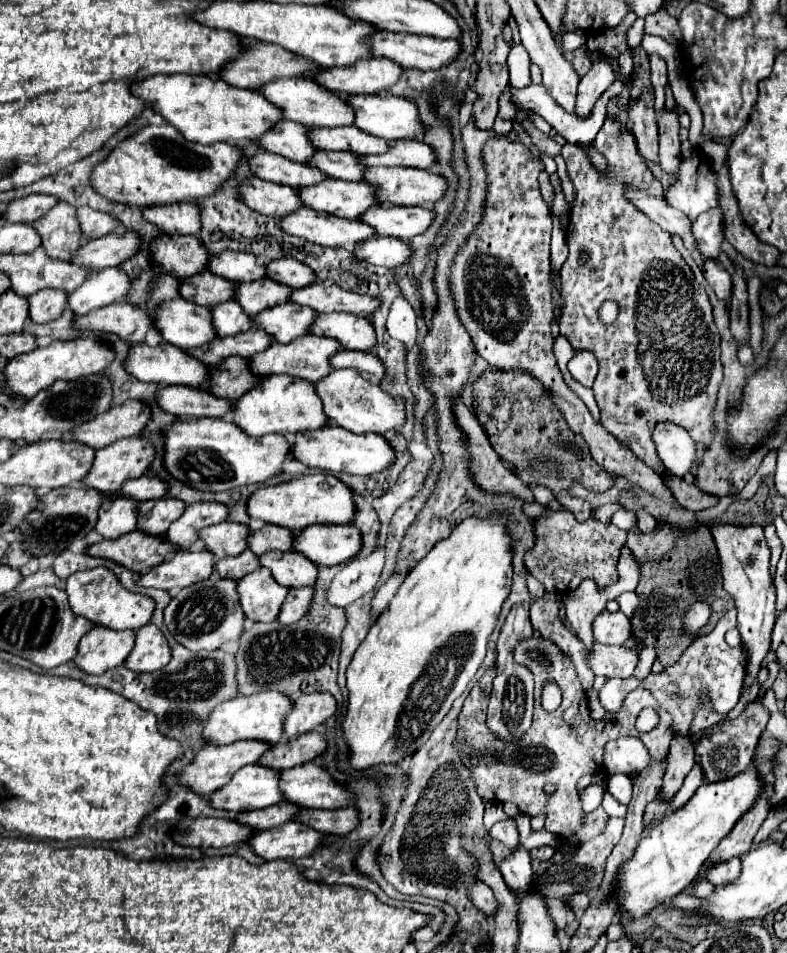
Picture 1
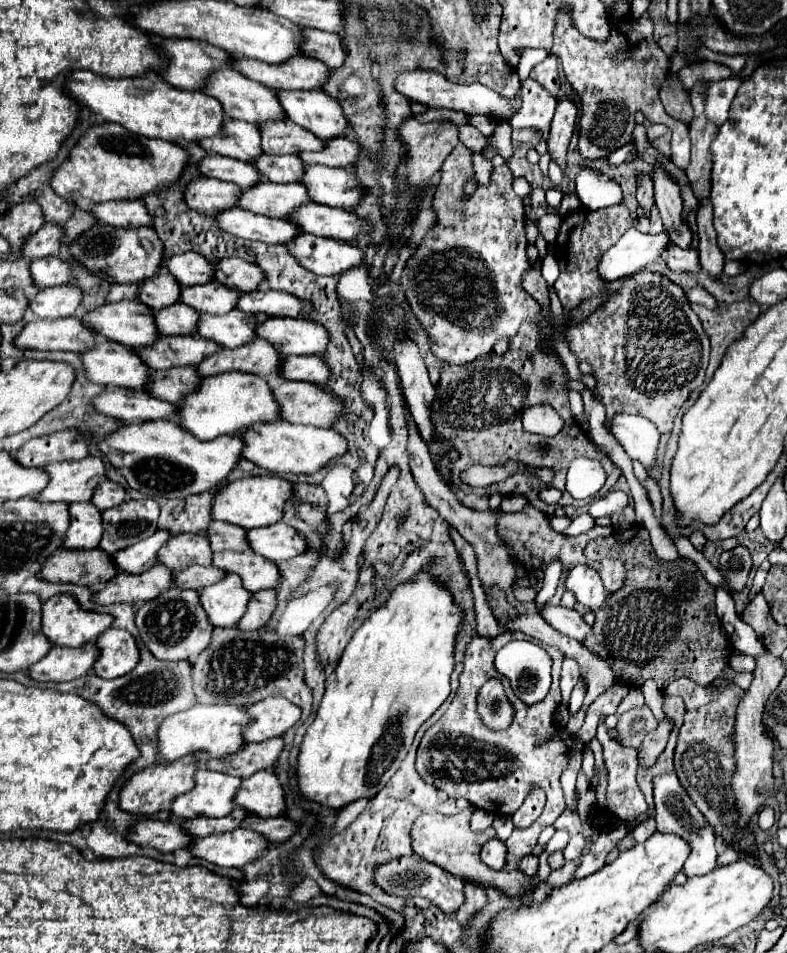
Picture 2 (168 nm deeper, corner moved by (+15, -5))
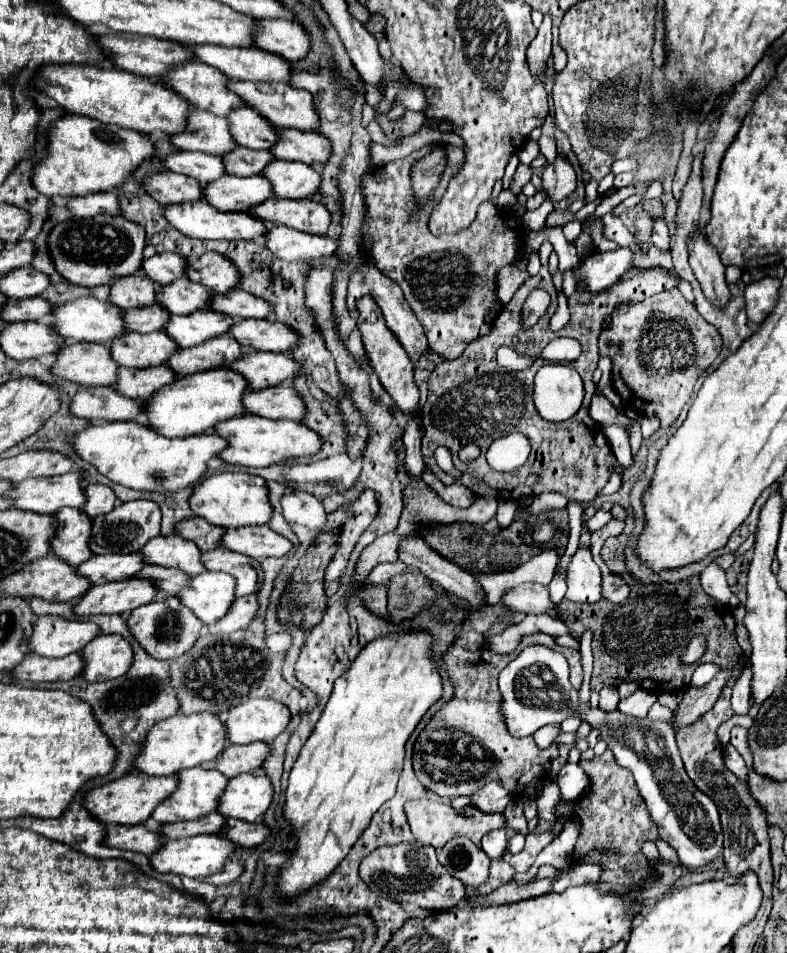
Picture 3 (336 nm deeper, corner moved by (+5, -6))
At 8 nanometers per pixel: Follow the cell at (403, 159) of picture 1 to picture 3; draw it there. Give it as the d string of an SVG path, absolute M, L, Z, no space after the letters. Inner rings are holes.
M295 128L281 130L283 140L271 148L281 160L299 160L305 164L325 164L331 156L331 142L319 132L299 132Z

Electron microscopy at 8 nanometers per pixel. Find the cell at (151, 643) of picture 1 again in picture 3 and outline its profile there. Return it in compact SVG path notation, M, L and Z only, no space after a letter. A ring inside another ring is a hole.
M99 634L83 650L87 668L85 680L105 682L125 676L133 664L133 648L121 634Z

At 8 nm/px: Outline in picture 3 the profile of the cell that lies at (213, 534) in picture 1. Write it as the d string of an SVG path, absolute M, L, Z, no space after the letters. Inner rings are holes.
M177 534L167 538L157 536L155 540L151 540L151 544L147 544L147 548L143 548L143 552L147 552L147 560L151 560L151 564L179 568L191 576L197 576L205 570L199 546Z

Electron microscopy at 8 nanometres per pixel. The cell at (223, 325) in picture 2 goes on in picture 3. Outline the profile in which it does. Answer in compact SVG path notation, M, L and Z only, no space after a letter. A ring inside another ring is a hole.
M195 312L191 316L173 316L171 324L167 324L165 332L179 340L183 348L203 344L211 338L229 334L233 328L233 318L221 312Z

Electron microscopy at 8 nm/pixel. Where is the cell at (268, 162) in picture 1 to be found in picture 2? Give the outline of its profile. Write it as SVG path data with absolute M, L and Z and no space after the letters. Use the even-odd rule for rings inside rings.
M207 155L199 165L199 173L205 177L215 177L219 181L229 181L239 187L251 187L255 181L259 183L259 173L253 165L237 159L229 159L223 155Z

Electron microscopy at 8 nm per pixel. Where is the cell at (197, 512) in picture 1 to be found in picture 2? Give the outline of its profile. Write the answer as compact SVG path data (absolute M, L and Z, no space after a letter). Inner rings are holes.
M157 531L155 535L151 535L149 539L143 539L141 543L135 543L133 547L127 547L125 551L117 551L117 555L111 555L113 565L117 567L117 571L123 573L143 573L149 567L153 567L157 563L157 551L159 547L169 539L171 533L167 531Z

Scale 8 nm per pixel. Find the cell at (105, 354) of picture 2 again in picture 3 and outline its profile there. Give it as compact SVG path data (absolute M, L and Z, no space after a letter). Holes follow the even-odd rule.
M67 344L59 350L53 372L81 386L113 386L119 378L119 364L111 356L109 344Z

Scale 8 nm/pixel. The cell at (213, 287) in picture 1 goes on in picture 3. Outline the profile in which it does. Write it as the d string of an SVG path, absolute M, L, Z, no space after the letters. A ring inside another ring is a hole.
M127 276L127 280L115 280L111 286L111 302L125 310L153 306L155 300L157 288L149 276Z

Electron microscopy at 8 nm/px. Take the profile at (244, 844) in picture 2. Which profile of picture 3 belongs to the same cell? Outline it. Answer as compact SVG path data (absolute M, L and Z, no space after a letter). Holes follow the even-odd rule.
M201 834L201 836L187 838L187 840L167 840L155 854L149 856L149 862L151 862L153 870L157 870L157 872L171 872L171 874L203 880L207 876L221 872L235 850L237 850L237 844L233 844L233 840L227 836Z

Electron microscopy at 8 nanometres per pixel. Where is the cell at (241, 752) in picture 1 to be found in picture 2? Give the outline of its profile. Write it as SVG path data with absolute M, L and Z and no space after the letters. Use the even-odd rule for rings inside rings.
M187 755L185 759L179 759L171 765L157 765L157 767L153 765L153 767L145 767L143 771L133 773L119 791L119 809L125 813L133 813L133 815L153 815L161 809L167 809L169 803L177 795L181 795L193 787L193 783L195 783L193 773L197 769L199 769L199 763L191 755Z

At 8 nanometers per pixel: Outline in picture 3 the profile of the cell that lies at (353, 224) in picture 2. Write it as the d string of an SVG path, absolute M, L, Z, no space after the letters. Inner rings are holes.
M267 200L251 212L261 220L283 224L307 234L327 234L331 224L329 210L317 200Z

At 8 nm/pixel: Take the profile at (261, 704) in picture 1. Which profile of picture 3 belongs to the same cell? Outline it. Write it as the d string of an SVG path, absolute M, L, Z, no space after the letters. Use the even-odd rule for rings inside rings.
M197 712L197 714L177 714L167 720L161 720L151 728L143 752L139 754L139 760L135 760L135 768L149 774L149 776L167 776L177 774L185 768L199 766L207 760L215 760L223 754L223 750L229 746L227 740L227 728L225 722L213 714L213 712Z

